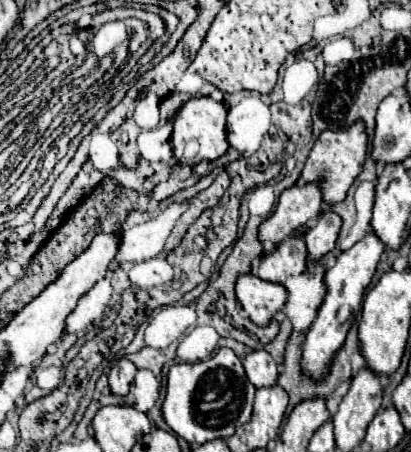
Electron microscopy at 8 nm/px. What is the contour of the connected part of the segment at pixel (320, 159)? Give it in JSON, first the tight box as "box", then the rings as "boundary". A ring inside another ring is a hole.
{"box":[300,120,368,204],"boundary":[[[356,120],[354,124],[350,124],[344,130],[324,130],[316,138],[314,148],[312,148],[312,152],[304,164],[300,178],[304,178],[304,182],[324,180],[322,182],[324,202],[336,204],[336,202],[344,200],[348,188],[356,180],[356,176],[362,172],[366,156],[368,156],[368,134],[366,134],[366,122],[364,120]]]}

